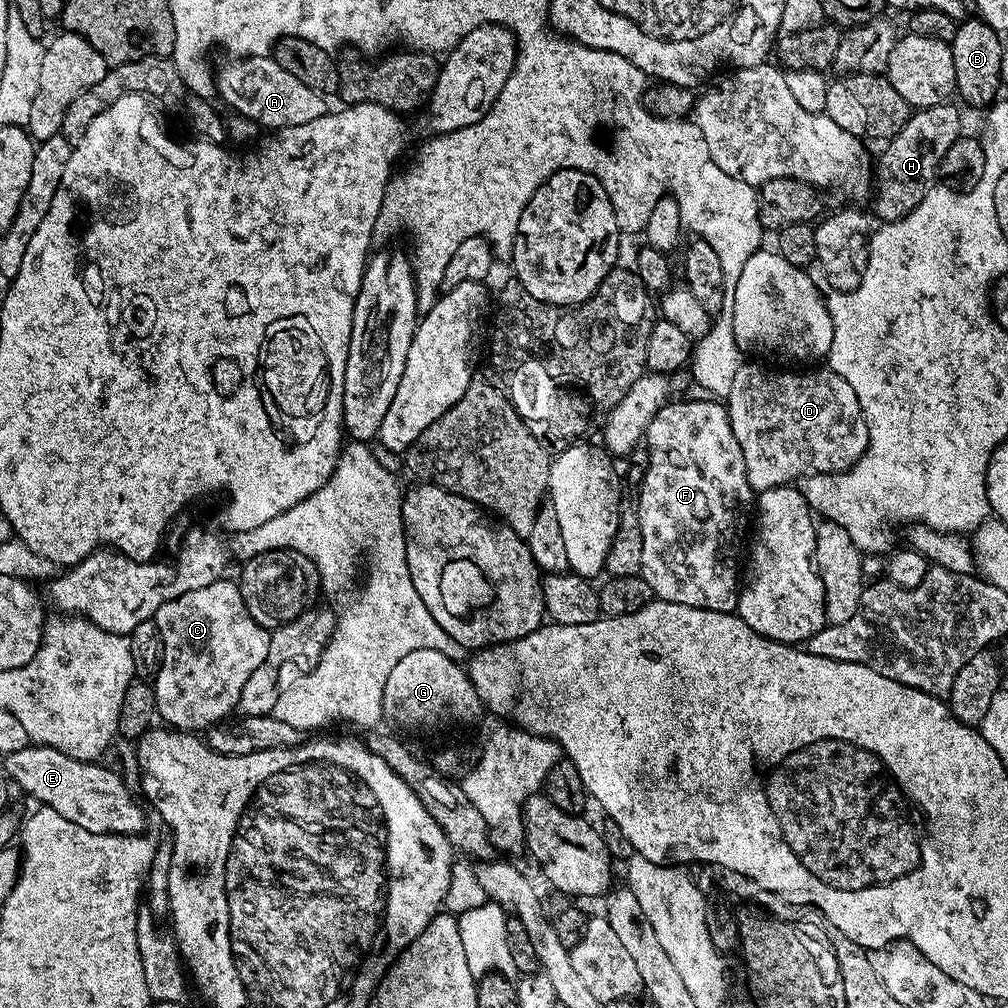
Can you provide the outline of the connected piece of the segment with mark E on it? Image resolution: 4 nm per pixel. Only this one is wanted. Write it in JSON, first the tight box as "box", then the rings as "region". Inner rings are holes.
{"box":[6,746,145,836],"region":[[[30,746],[10,754],[6,764],[7,775],[17,789],[20,787],[26,795],[33,796],[37,805],[58,810],[66,822],[74,822],[74,826],[82,826],[90,834],[134,836],[145,831],[145,805],[139,799],[136,801],[123,778],[103,768],[103,763],[75,760],[53,748]]]}

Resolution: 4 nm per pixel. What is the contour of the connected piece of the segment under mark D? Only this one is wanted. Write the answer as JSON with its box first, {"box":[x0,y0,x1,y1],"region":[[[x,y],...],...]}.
{"box":[726,362,868,494],"region":[[[744,362],[726,395],[730,426],[746,462],[746,478],[756,494],[819,472],[844,472],[868,448],[868,427],[858,394],[846,378],[831,370],[780,371],[784,372]]]}

